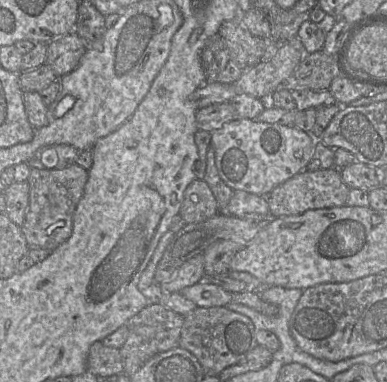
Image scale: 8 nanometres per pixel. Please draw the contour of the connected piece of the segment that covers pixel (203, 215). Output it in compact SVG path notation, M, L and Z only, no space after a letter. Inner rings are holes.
M193 180L185 190L179 214L186 224L204 221L215 216L217 201L204 180Z

